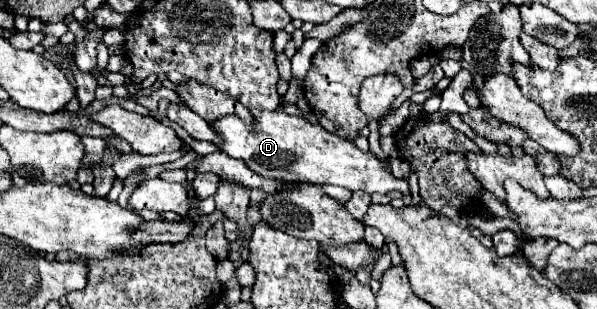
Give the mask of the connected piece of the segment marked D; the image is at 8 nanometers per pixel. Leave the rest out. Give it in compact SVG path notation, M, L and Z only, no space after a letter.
M252 110L256 124L254 126L246 126L240 118L236 116L226 116L218 122L212 124L212 128L222 136L224 144L220 150L224 150L230 156L240 156L254 172L262 172L264 176L270 178L284 178L284 172L300 172L300 176L308 176L310 184L332 184L332 186L342 186L348 188L350 192L366 192L366 194L388 194L388 192L402 192L402 194L410 194L410 186L406 178L396 178L392 174L392 170L386 168L386 162L380 160L376 154L372 152L362 152L360 148L354 146L354 142L332 136L332 132L324 132L324 128L320 128L320 124L310 124L304 118L298 116L288 116L286 112L266 112L266 110Z

